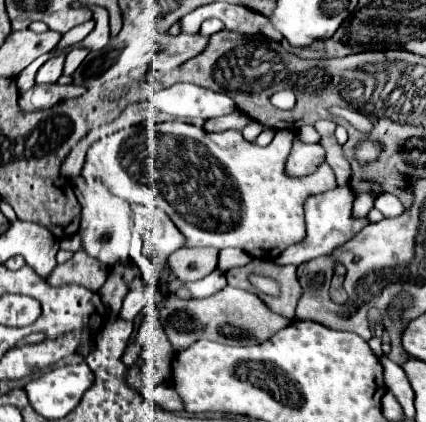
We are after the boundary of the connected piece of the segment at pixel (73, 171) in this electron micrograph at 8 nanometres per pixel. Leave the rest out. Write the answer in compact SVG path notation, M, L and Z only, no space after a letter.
M87 135L85 139L81 139L81 141L73 147L73 151L67 155L65 163L61 165L61 175L63 175L63 177L75 179L75 177L81 173L83 163L85 163L85 155L87 155L87 149L89 149L91 143L93 143L93 135Z

